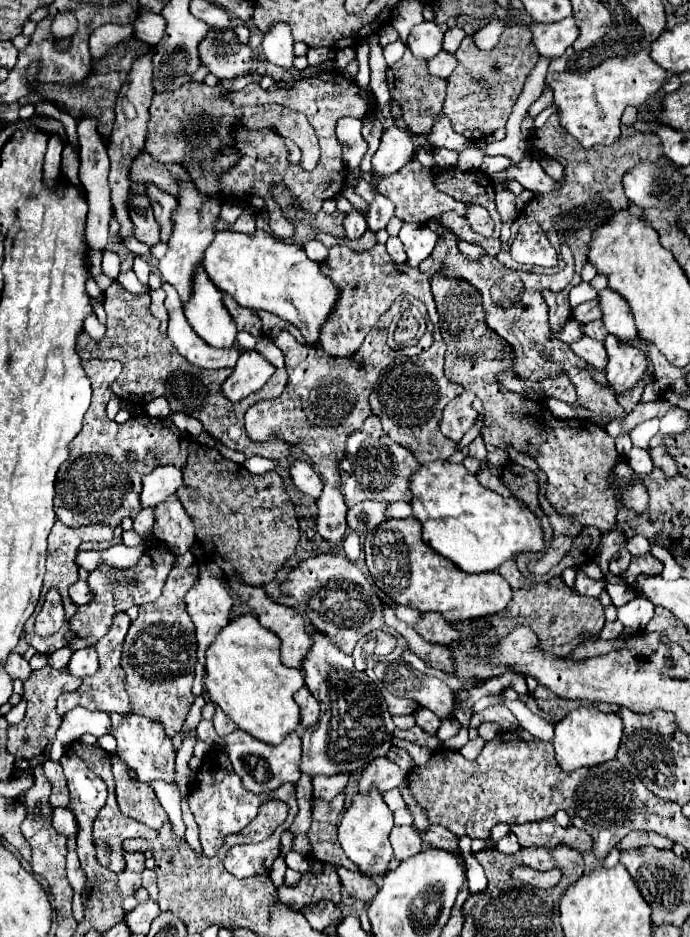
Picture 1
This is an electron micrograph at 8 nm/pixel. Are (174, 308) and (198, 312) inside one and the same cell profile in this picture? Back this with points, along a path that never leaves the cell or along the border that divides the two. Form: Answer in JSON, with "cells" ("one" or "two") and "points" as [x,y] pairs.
{"cells":"two","points":[[183,306],[184,315],[187,317],[188,323],[197,333],[197,336],[204,340],[204,343],[207,343],[212,349],[229,349],[236,346]]}

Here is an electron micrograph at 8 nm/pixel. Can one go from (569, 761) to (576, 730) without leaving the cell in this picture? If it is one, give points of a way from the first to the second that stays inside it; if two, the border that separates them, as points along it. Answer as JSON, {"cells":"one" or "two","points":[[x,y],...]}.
{"cells":"one","points":[[578,746]]}

